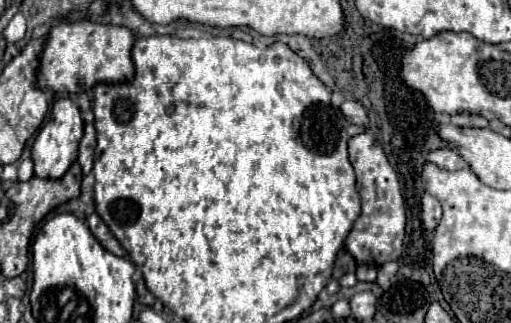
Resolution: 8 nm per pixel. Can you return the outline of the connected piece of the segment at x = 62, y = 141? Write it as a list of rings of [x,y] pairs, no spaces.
[[[69,98],[57,100],[51,108],[49,118],[41,126],[33,148],[31,148],[31,160],[35,164],[35,176],[51,178],[51,180],[61,178],[67,172],[67,168],[77,160],[77,146],[79,146],[81,136],[83,136],[83,120],[81,120],[79,108]]]

